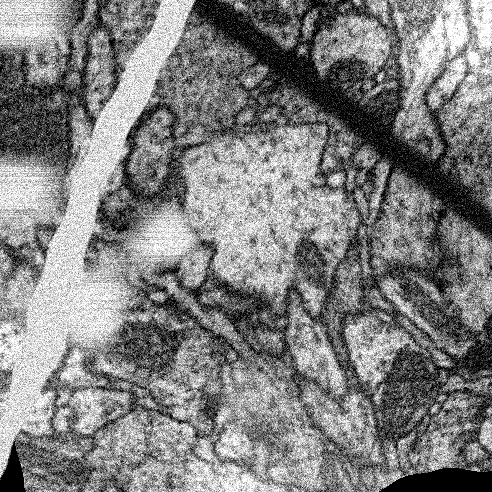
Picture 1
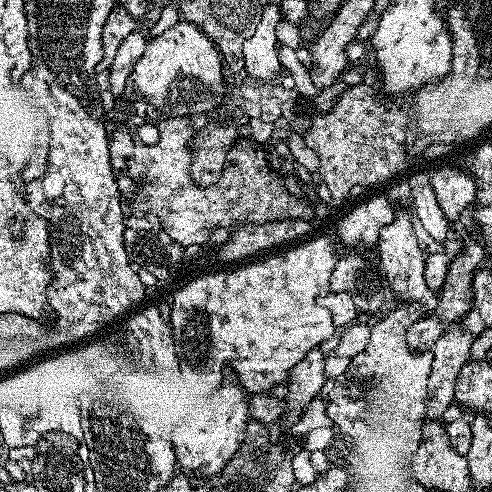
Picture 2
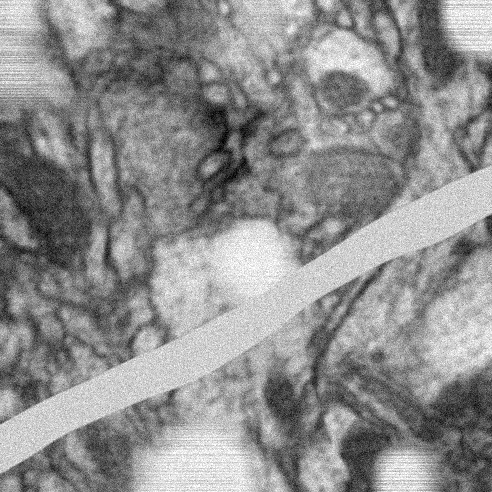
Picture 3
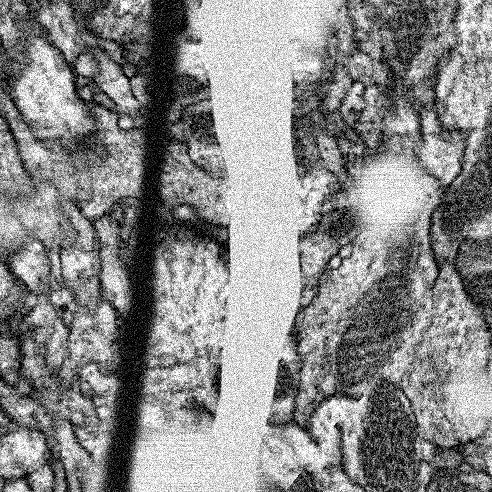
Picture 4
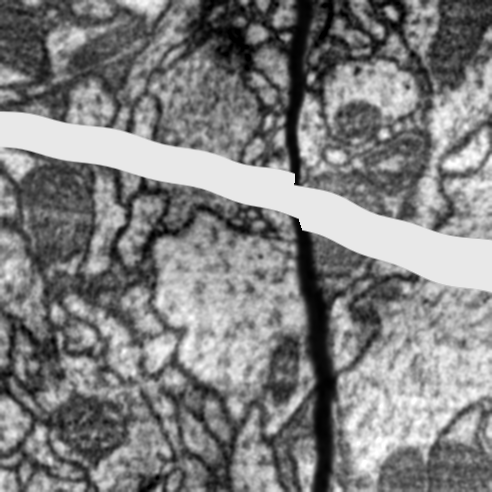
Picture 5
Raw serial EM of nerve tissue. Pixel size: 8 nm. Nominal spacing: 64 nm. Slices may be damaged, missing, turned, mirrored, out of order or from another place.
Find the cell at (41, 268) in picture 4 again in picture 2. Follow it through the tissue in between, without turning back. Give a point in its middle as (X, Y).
(452, 189)

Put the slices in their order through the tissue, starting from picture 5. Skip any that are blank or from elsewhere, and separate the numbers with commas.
5, 1, 3, 2, 4

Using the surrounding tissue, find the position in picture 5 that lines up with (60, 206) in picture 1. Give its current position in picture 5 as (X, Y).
(72, 290)

